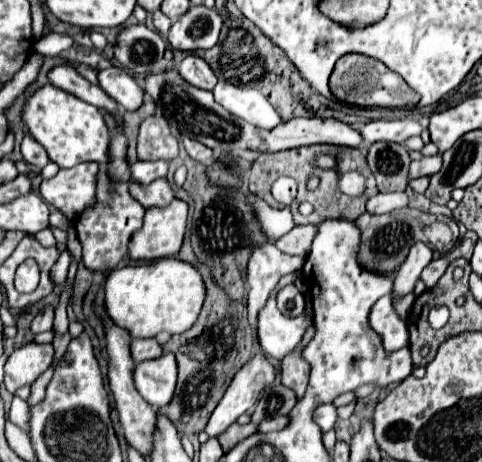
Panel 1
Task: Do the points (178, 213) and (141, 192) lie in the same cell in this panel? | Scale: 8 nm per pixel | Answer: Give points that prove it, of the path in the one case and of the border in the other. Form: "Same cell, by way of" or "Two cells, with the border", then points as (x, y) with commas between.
Two cells, with the border (146, 209), (155, 206), (165, 207), (166, 205), (169, 205), (172, 202), (172, 199), (175, 198)

